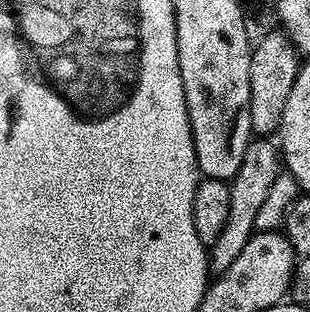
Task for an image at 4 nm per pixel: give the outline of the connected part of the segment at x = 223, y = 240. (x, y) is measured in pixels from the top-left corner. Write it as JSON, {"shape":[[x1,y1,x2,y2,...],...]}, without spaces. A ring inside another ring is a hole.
{"shape":[[253,138,246,146,246,154,242,154,242,166,238,166,238,174,228,184,230,190,230,214,226,218,226,226,222,226,222,234,210,246,208,266,213,273,224,272,242,254,242,246,256,231,256,219,262,202,266,202,266,194,274,184,274,178,282,175,282,153,277,141,272,138]]}

